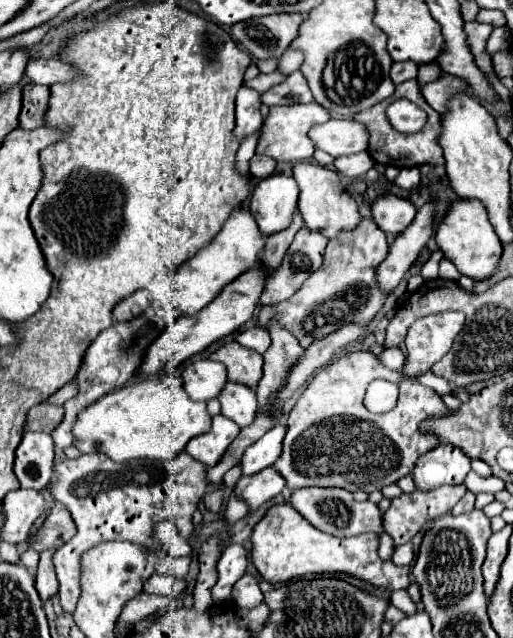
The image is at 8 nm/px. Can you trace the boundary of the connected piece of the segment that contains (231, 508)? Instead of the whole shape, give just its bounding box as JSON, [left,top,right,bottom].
[224,492,248,523]

